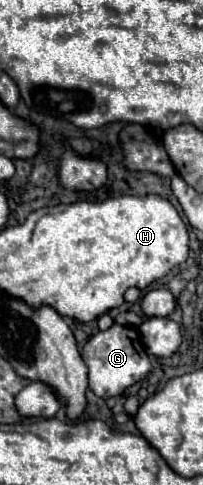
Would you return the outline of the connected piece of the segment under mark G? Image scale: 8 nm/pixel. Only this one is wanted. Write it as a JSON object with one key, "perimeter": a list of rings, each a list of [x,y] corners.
{"perimeter":[[[117,323],[111,325],[107,331],[99,331],[97,335],[93,335],[85,343],[83,361],[89,369],[89,389],[97,397],[121,395],[127,387],[137,383],[139,379],[143,379],[151,369],[149,355],[147,355],[147,349],[143,345],[141,333],[131,329],[131,327],[117,325]]]}

